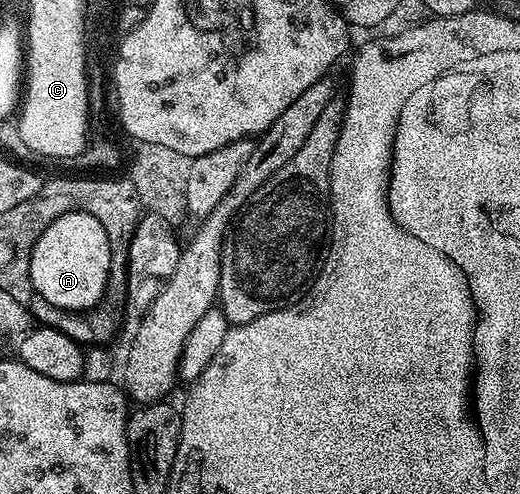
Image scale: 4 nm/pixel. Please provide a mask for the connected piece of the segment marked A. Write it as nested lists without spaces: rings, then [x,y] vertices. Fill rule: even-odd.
[[[64,213],[46,227],[33,246],[29,278],[33,293],[68,311],[85,313],[99,304],[110,274],[110,243],[101,223],[90,214]]]

